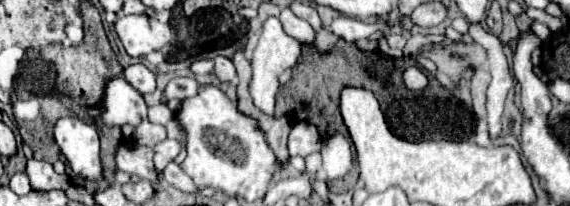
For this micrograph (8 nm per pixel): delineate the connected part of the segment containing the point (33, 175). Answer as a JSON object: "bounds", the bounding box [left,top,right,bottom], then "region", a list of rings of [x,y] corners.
{"bounds":[25,160,69,190],"region":[[[27,160],[25,174],[29,176],[33,190],[65,190],[69,186],[69,178],[57,174],[49,162]]]}

